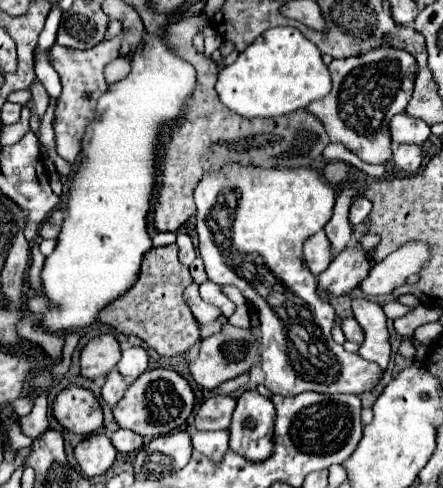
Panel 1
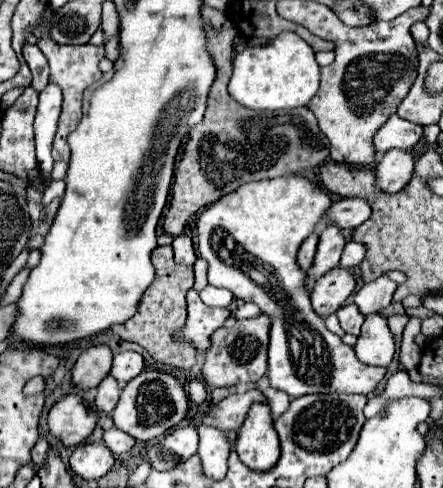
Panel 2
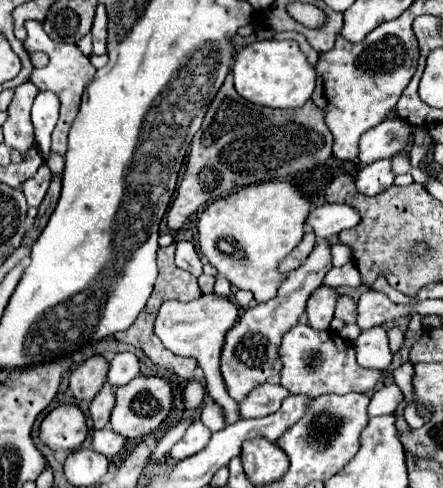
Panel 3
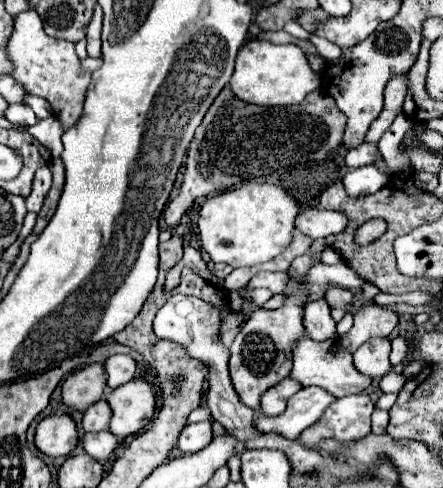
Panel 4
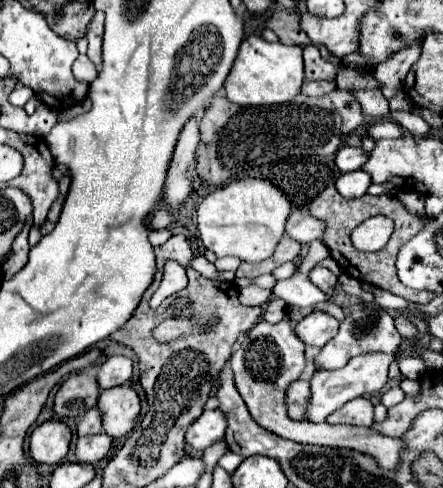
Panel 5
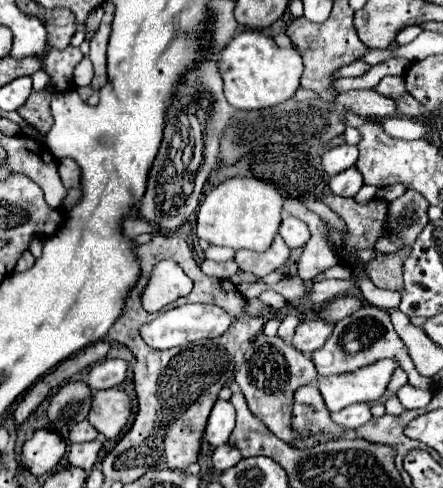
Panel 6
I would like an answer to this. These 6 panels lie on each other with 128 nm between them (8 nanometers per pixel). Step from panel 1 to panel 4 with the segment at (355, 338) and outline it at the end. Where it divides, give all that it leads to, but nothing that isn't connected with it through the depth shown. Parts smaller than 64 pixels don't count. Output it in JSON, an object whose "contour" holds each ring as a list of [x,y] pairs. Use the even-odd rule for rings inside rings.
{"contour":[[[330,286],[328,290],[326,290],[326,302],[330,304],[330,308],[340,308],[340,310],[344,310],[344,312],[348,312],[348,308],[350,308],[350,304],[354,302],[354,294],[350,292],[350,290],[346,290],[346,288],[336,288],[336,286]]]}

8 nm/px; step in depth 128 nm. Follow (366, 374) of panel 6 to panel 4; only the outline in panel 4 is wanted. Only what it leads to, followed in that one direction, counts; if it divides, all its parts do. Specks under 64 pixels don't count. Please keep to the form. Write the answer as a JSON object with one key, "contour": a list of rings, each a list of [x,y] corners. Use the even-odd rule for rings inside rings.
{"contour":[[[388,338],[368,340],[354,352],[354,366],[372,378],[376,378],[376,376],[382,378],[392,366],[388,360],[388,354],[390,354]],[[318,386],[302,388],[300,392],[296,392],[296,396],[288,400],[288,406],[280,416],[260,416],[256,420],[256,428],[260,428],[260,432],[264,434],[274,432],[288,440],[294,440],[304,428],[316,422],[324,408],[332,402],[334,396]]]}

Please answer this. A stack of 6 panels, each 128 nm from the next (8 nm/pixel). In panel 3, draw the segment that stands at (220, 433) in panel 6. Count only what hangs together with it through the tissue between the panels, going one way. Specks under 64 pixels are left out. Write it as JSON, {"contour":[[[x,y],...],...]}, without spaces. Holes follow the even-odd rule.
{"contour":[[[194,420],[194,422],[188,426],[186,434],[182,436],[182,440],[172,446],[172,450],[170,450],[168,456],[170,456],[174,462],[180,462],[180,460],[184,460],[184,458],[200,452],[200,450],[208,444],[210,436],[212,436],[212,432],[210,432],[200,420]]]}

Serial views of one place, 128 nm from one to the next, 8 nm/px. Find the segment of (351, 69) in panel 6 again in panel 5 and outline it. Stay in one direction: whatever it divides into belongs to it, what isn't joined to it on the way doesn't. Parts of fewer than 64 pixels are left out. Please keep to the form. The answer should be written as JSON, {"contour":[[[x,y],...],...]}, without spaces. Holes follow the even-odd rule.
{"contour":[[[308,44],[304,48],[304,68],[306,68],[306,80],[334,80],[338,66],[322,60],[320,52],[312,44]]]}

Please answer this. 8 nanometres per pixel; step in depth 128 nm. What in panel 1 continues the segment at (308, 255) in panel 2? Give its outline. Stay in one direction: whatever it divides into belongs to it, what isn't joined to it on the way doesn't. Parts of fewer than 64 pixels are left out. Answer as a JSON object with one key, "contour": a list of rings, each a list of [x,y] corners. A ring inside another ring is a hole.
{"contour":[[[322,230],[306,240],[304,260],[306,260],[308,268],[314,272],[314,276],[318,276],[320,272],[324,272],[328,268],[328,262],[332,260],[332,250],[330,248],[332,248],[332,244]]]}

